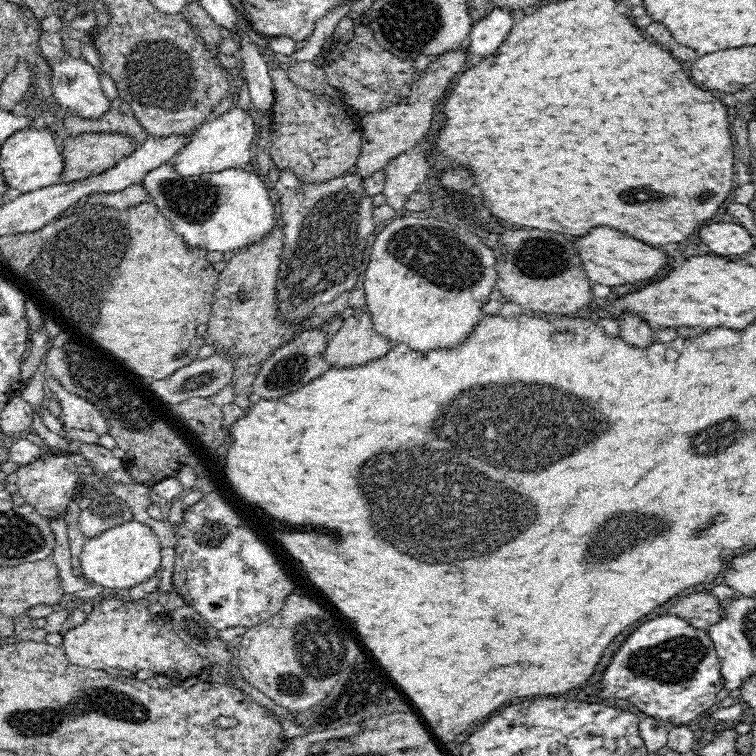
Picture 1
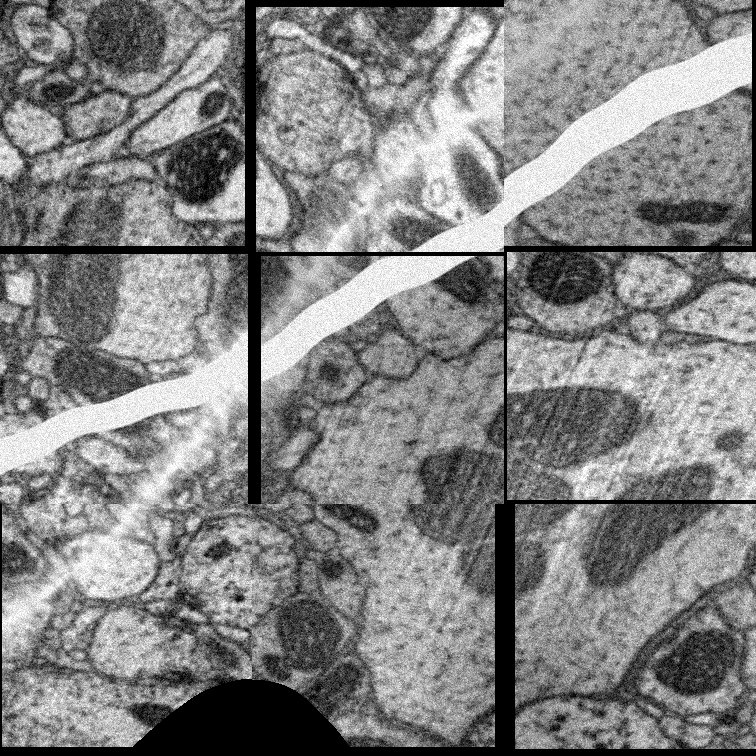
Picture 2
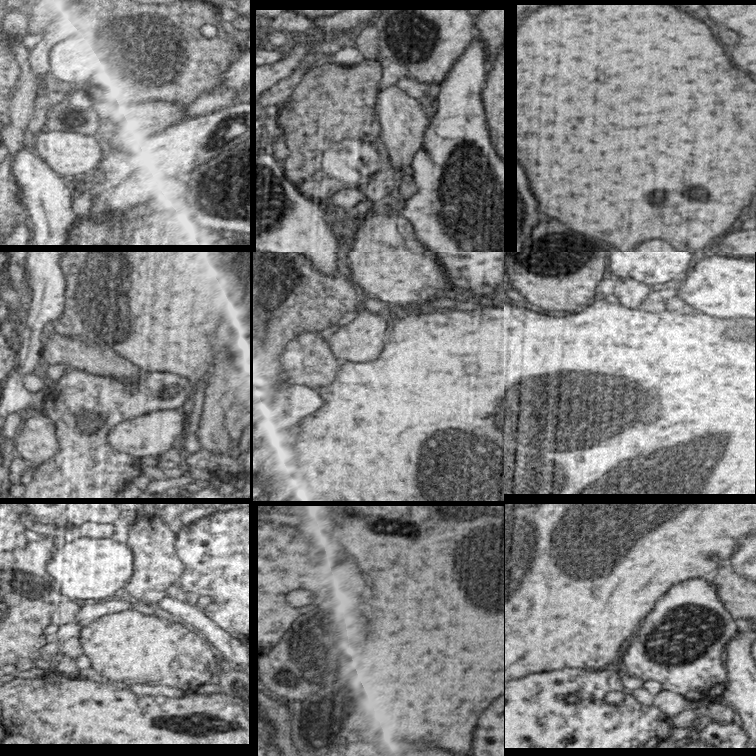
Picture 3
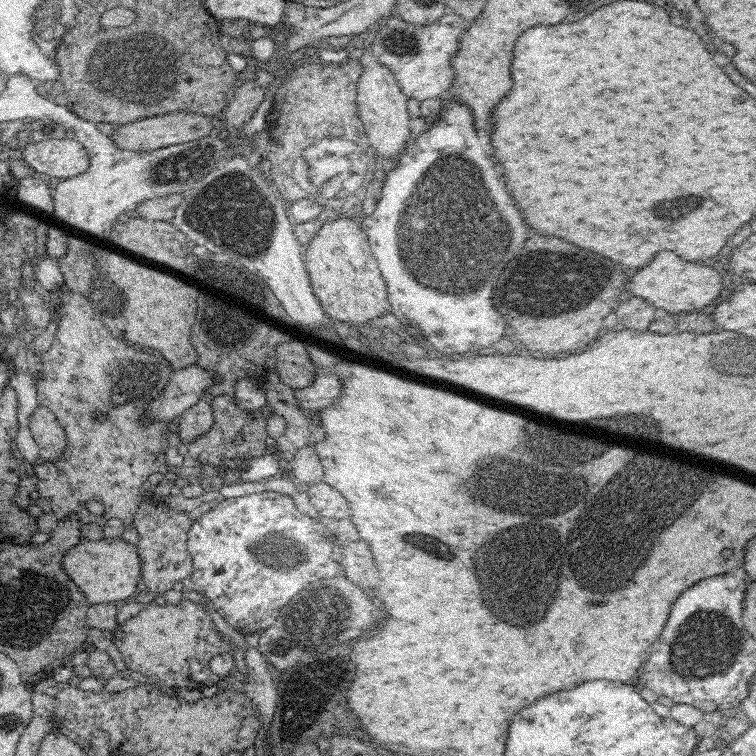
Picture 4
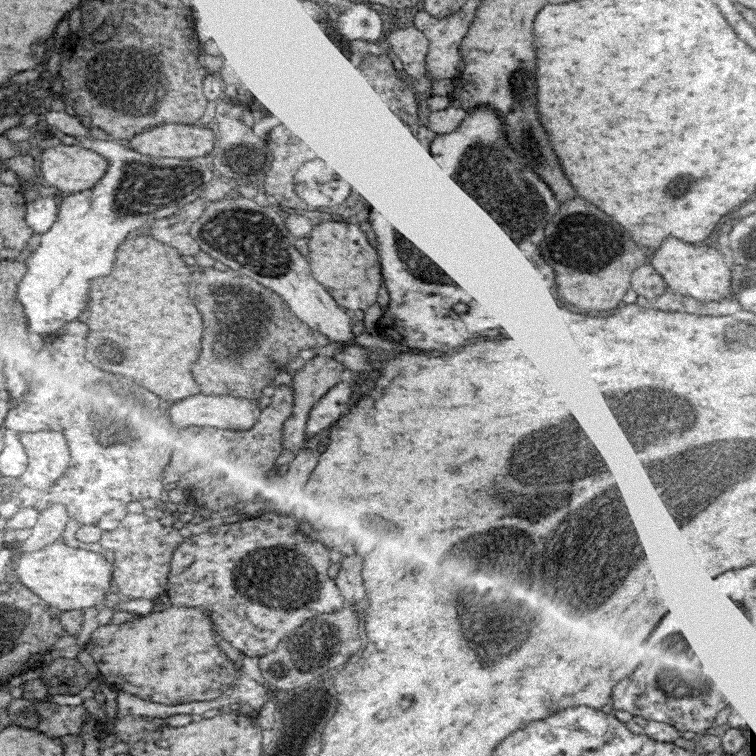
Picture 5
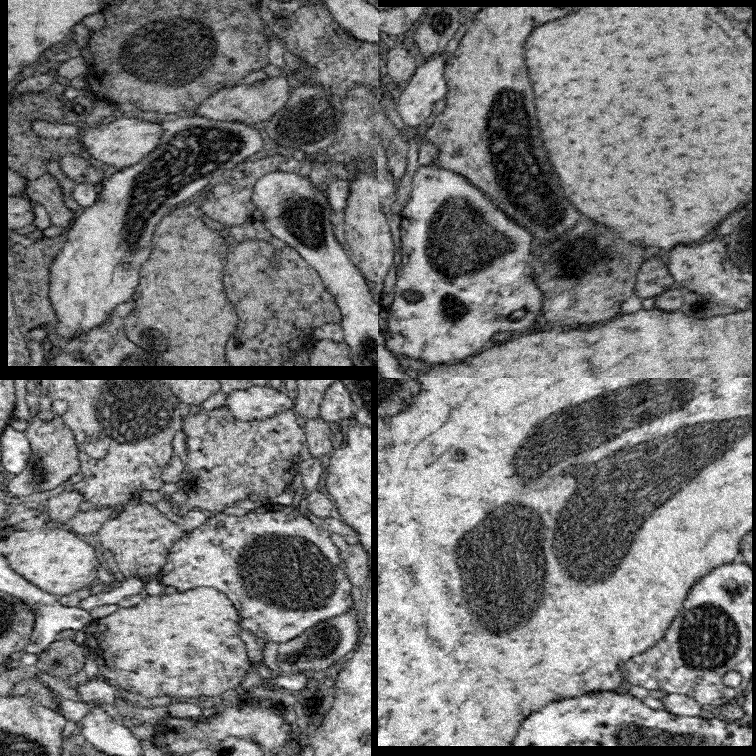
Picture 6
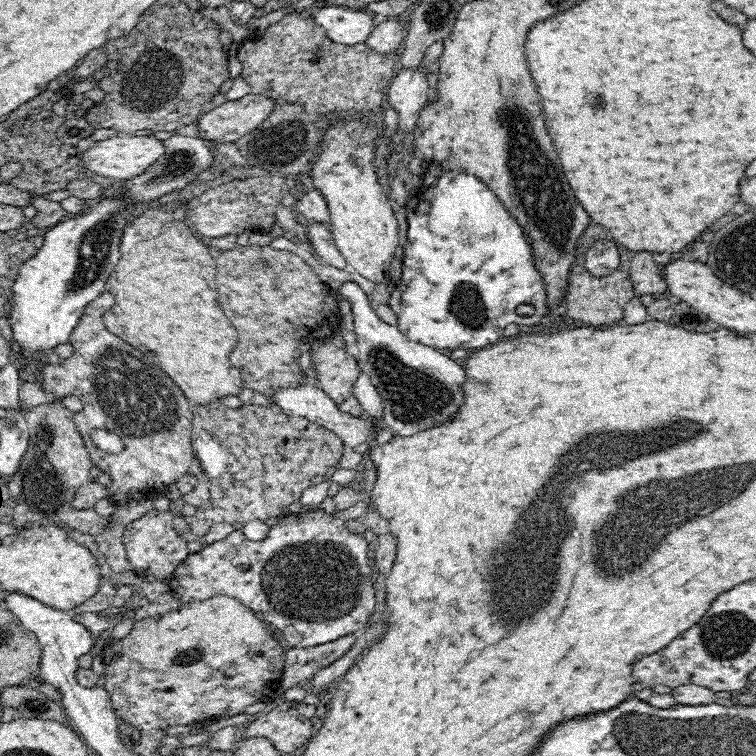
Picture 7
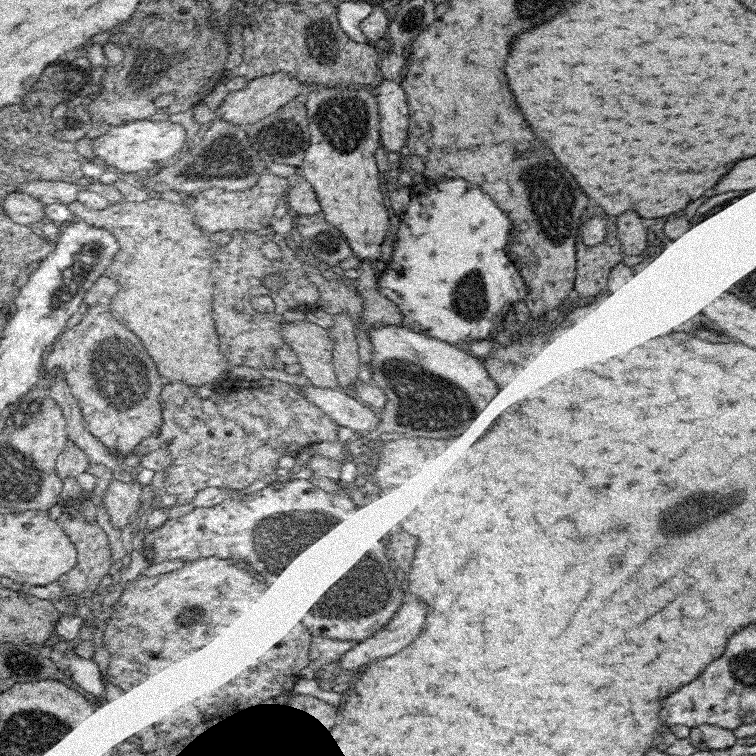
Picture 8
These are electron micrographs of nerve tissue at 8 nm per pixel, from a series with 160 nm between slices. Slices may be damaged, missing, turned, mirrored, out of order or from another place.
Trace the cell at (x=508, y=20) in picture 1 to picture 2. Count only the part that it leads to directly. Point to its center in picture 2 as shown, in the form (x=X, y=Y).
(x=464, y=185)

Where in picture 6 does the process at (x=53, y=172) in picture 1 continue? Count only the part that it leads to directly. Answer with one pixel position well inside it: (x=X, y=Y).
(x=124, y=143)

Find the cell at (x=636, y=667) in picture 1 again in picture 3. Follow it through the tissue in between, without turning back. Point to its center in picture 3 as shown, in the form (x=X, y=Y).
(x=682, y=645)

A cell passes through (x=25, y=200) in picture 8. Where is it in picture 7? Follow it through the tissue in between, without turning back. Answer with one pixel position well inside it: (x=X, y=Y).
(x=2, y=217)

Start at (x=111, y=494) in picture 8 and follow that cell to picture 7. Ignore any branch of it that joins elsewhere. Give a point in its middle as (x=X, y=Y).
(x=155, y=549)

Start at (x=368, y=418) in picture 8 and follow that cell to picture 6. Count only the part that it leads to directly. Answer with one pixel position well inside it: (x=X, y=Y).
(x=257, y=403)

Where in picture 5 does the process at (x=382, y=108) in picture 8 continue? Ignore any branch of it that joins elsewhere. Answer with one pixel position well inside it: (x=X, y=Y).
(x=444, y=60)

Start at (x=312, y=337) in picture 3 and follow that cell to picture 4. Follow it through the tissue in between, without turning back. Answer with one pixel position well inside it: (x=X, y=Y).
(x=294, y=367)

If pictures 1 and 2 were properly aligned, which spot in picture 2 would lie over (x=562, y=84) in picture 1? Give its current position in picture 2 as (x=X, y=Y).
(x=561, y=44)

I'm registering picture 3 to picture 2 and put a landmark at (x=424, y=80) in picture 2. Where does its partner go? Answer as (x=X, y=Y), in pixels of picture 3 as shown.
(x=436, y=90)

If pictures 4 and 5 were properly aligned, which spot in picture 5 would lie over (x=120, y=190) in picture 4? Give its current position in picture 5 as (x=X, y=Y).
(x=118, y=204)

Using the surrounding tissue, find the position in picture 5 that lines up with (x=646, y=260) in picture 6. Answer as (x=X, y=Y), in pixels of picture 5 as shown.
(x=647, y=255)

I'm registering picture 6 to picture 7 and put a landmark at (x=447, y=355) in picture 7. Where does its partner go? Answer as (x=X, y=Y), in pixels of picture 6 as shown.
(x=425, y=371)

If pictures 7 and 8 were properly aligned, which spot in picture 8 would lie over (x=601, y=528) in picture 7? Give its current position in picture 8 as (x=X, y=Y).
(x=618, y=545)

